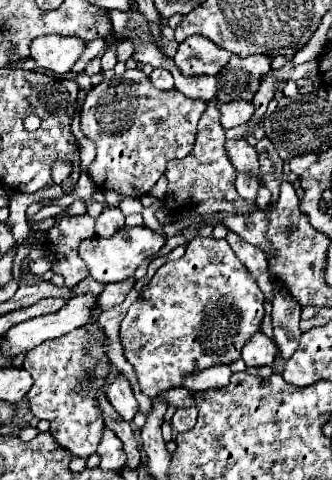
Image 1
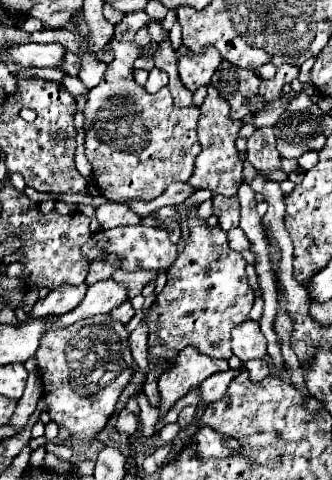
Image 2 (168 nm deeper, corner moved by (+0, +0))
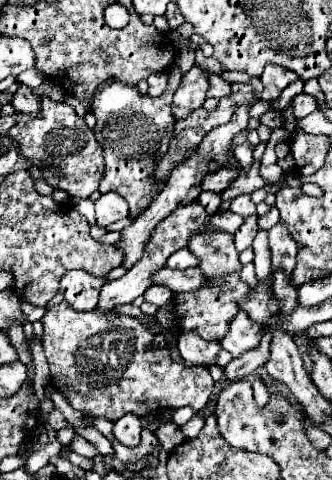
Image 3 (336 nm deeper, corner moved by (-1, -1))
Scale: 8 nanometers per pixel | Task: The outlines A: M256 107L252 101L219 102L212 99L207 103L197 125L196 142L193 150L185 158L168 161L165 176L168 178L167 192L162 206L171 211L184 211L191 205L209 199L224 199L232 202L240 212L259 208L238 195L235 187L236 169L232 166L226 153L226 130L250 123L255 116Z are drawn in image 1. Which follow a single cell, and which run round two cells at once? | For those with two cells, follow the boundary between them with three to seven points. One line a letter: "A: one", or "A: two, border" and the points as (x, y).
A: two, border (217, 101), (216, 107), (220, 114), (219, 122), (225, 130)

